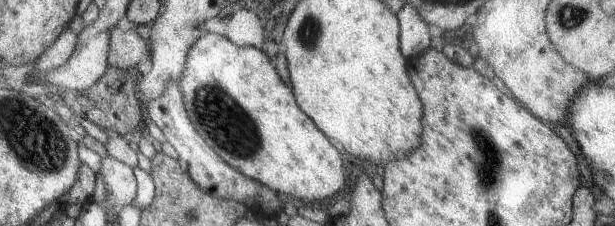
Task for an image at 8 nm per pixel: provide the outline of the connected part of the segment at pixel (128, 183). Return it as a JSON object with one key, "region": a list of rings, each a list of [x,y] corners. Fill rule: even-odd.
{"region":[[[110,156],[102,158],[101,164],[98,175],[105,179],[108,198],[123,206],[132,203],[137,194],[133,168]]]}

